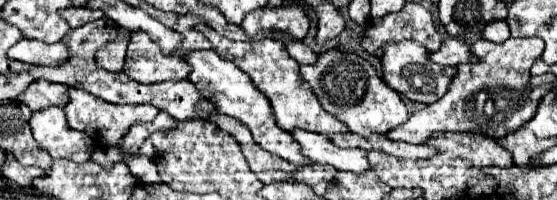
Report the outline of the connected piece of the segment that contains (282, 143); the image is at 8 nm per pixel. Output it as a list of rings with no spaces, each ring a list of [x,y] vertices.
[[[193,50],[193,52],[187,52],[183,58],[193,68],[193,72],[189,74],[189,80],[199,88],[201,96],[207,98],[221,114],[231,116],[231,118],[239,120],[241,124],[245,124],[251,130],[253,140],[261,148],[265,148],[265,150],[273,152],[275,156],[281,156],[281,158],[285,158],[285,160],[289,160],[293,164],[309,164],[309,160],[301,156],[299,146],[295,144],[295,140],[291,138],[291,134],[285,132],[285,130],[281,130],[275,124],[275,118],[273,118],[273,112],[271,112],[269,102],[253,86],[251,78],[243,70],[239,70],[233,62],[223,60],[213,50]]]

